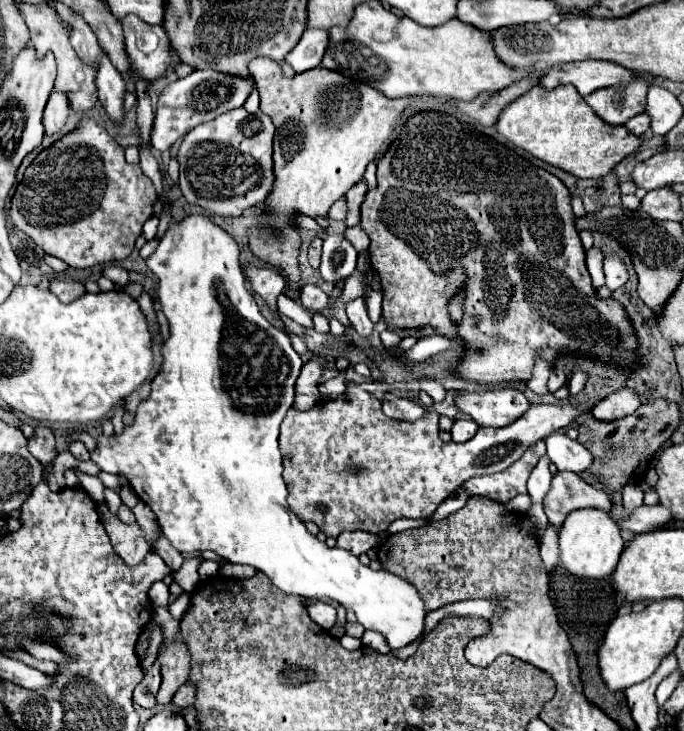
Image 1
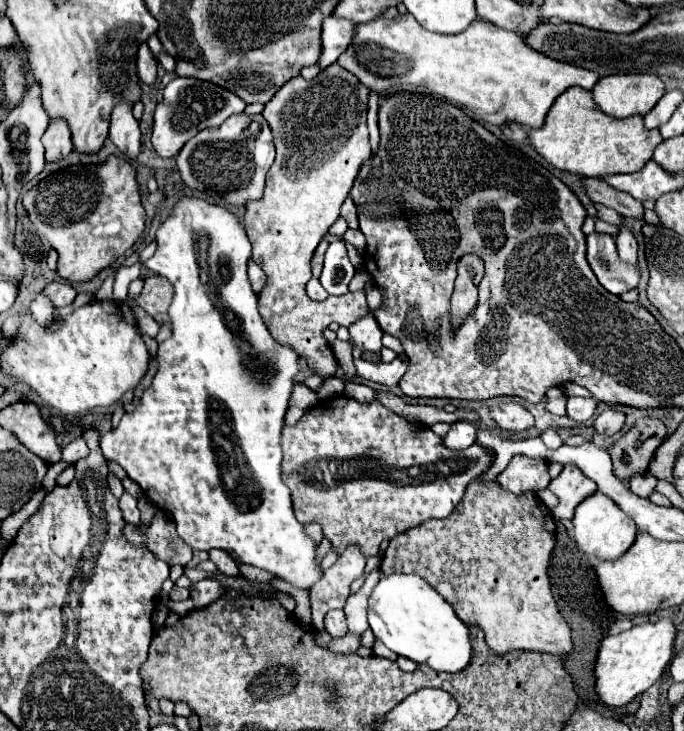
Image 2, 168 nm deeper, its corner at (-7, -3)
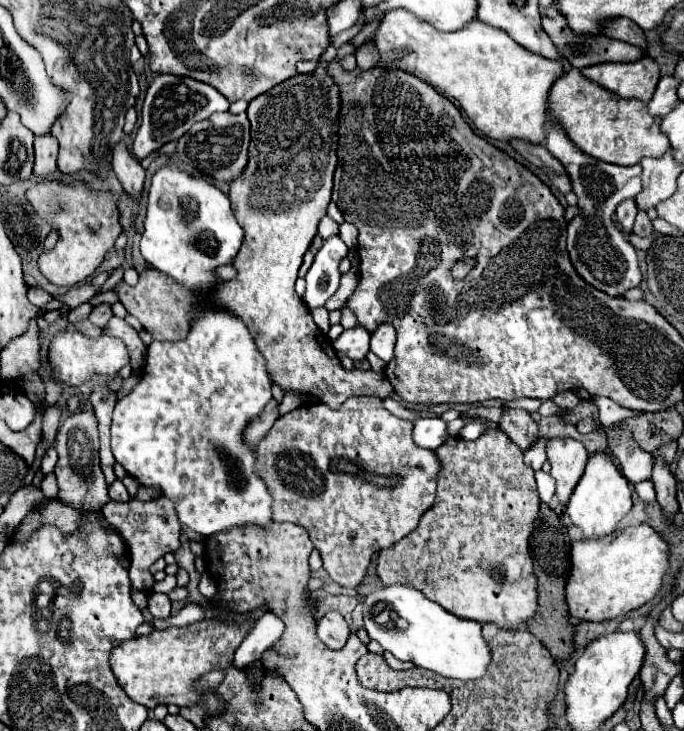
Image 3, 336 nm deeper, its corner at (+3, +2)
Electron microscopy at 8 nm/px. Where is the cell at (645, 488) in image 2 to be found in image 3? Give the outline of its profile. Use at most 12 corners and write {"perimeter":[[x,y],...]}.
{"perimeter":[[626,430],[608,432],[608,448],[630,484],[650,478],[652,454]]}

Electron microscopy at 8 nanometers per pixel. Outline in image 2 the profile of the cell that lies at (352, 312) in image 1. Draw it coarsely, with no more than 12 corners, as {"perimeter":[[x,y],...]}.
{"perimeter":[[368,313],[348,327],[353,357],[380,353],[382,329]]}

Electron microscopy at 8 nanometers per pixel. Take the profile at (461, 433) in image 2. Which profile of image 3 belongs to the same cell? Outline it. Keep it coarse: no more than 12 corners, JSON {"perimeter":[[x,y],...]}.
{"perimeter":[[442,418],[414,422],[414,442],[436,450],[448,440]]}

